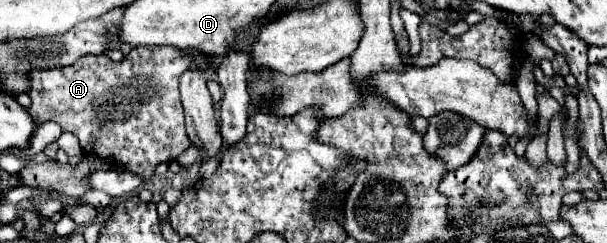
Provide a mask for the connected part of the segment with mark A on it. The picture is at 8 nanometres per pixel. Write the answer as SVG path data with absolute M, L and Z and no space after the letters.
M137 47L131 49L131 53L119 63L113 63L107 55L85 55L69 67L31 69L27 91L31 97L31 107L27 111L37 125L55 121L63 127L63 131L73 133L85 153L93 151L93 155L123 165L127 171L139 177L151 177L159 163L173 161L191 147L185 133L183 107L179 99L179 77L189 69L207 71L209 67L209 55L197 59L175 47Z

